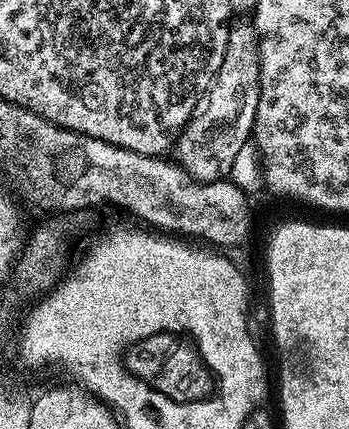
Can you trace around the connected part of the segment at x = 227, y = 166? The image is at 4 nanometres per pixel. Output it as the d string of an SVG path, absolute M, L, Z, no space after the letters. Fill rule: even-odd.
M251 24L231 26L223 62L195 106L189 123L174 143L177 164L200 182L218 181L229 176L237 152L253 136L256 107L259 106L259 55L257 33Z

